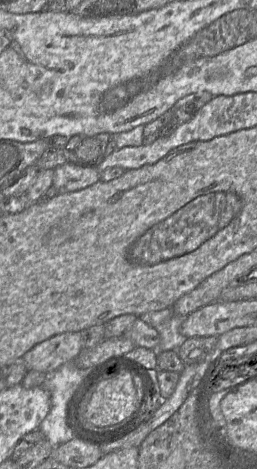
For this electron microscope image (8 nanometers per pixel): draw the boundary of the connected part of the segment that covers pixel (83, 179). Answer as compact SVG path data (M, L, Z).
M65 163L54 169L52 186L60 194L84 189L99 180L97 166Z

